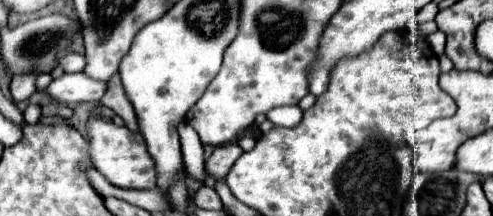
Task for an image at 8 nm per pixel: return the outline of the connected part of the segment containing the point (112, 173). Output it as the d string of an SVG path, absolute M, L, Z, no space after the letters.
M90 116L86 122L86 132L90 142L90 162L112 186L132 190L156 188L156 164L152 162L152 156L146 150L146 142L140 134L132 134L132 130L116 126L112 120L102 116Z

